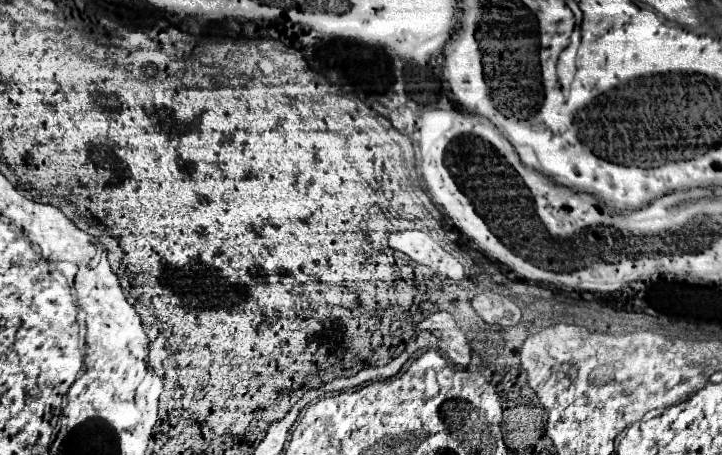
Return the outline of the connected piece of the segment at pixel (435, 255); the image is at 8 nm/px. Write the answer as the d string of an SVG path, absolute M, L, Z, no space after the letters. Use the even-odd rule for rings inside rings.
M399 230L387 234L389 248L407 254L413 262L425 264L437 274L449 276L451 280L461 280L465 270L457 258L453 258L447 250L443 250L429 234L421 230Z

